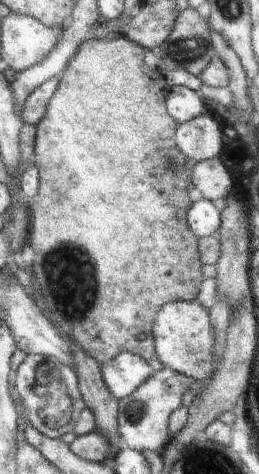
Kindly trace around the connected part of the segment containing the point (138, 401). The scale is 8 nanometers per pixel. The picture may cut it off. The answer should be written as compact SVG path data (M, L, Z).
M164 367L163 370L155 372L135 393L119 400L118 432L122 437L123 445L141 453L163 448L169 440L167 420L172 412L182 406L183 395L187 390L194 389L194 385L193 380Z

